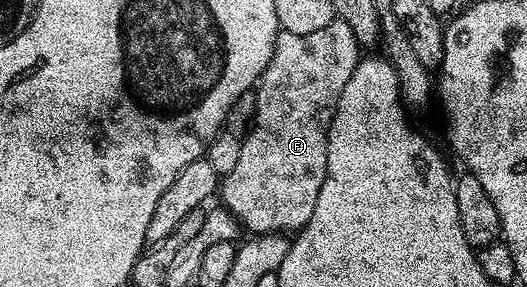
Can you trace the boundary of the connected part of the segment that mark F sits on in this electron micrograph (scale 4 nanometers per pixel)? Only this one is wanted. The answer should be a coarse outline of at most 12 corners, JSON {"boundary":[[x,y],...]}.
{"boundary":[[350,25],[281,30],[223,176],[253,236],[296,233],[360,63]]}

